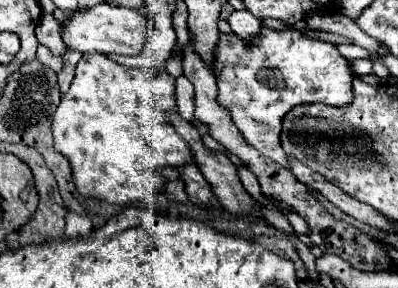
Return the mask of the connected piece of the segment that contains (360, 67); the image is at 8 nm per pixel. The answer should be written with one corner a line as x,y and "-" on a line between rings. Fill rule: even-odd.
356,59
349,65
352,73
357,77
372,73
372,62
368,59

